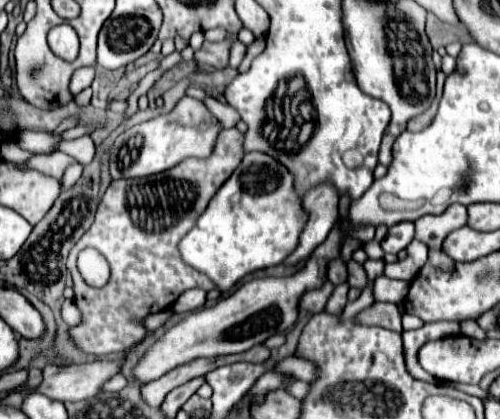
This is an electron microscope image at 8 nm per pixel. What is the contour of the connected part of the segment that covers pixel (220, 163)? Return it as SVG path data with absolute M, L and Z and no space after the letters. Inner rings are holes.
M236 128L222 130L214 154L206 160L188 158L154 176L112 180L102 196L94 224L74 244L66 262L74 280L74 302L82 312L82 322L68 330L76 348L94 356L124 352L144 338L144 320L148 314L166 310L188 288L214 290L214 282L210 282L206 274L184 264L178 242L196 224L212 196L242 162L242 144L244 134ZM88 246L100 250L110 262L112 276L104 288L90 288L78 274L76 256Z

